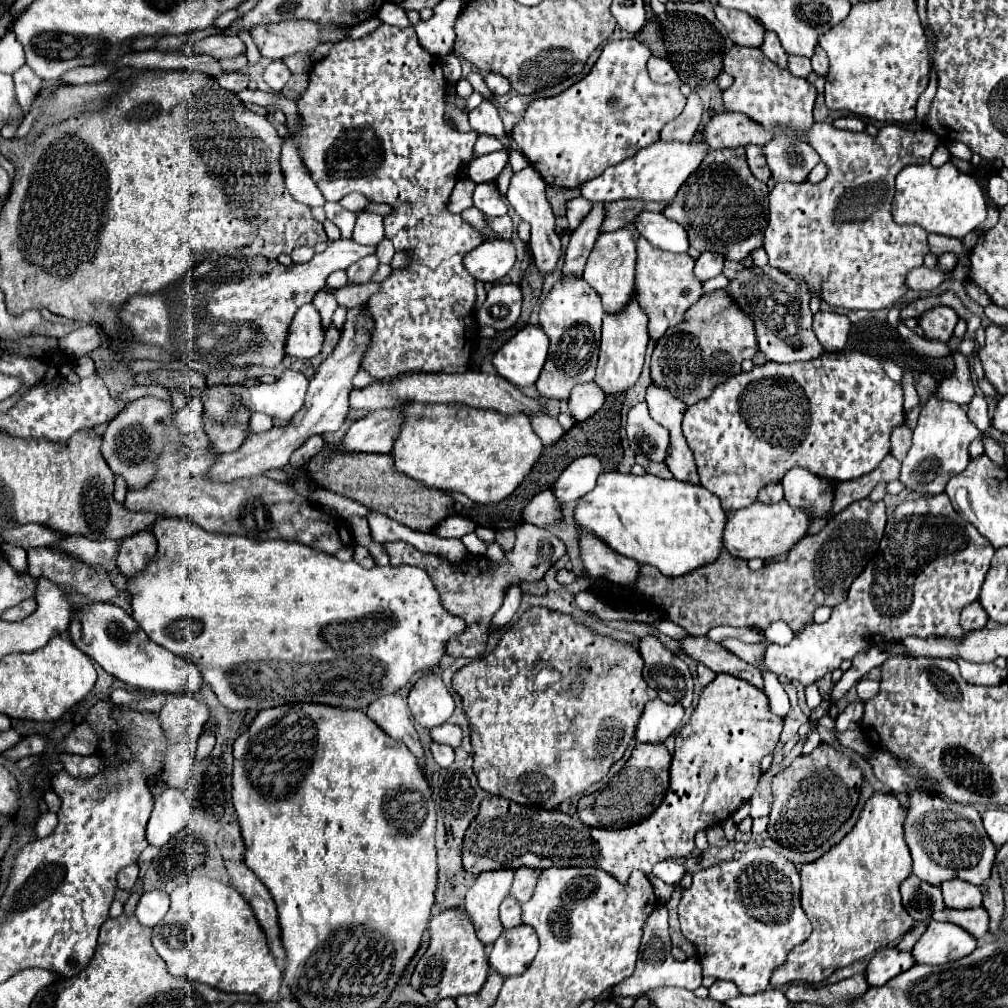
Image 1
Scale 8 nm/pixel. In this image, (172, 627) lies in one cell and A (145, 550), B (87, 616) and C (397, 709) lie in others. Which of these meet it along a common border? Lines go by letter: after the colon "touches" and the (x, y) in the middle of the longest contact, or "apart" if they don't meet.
A: touches (151, 559)
B: touches (167, 648)
C: touches (378, 698)

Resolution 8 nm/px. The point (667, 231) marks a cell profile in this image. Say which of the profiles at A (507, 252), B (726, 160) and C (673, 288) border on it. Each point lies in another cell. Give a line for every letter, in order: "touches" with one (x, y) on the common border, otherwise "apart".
A: apart
B: touches (680, 225)
C: touches (661, 248)

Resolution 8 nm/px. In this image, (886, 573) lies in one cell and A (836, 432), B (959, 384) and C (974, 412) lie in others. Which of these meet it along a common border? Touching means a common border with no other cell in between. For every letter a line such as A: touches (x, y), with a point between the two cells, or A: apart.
A: apart
B: apart
C: apart

